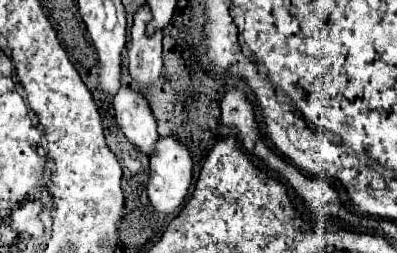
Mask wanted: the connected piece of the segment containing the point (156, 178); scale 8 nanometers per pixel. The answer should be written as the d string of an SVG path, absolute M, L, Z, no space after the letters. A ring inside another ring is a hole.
M174 136L160 138L158 146L156 146L156 154L150 156L150 180L148 180L148 186L146 186L146 192L148 192L148 198L150 198L150 204L152 204L154 212L170 216L170 218L178 216L178 212L182 208L182 202L188 194L190 182L192 182L190 152Z

